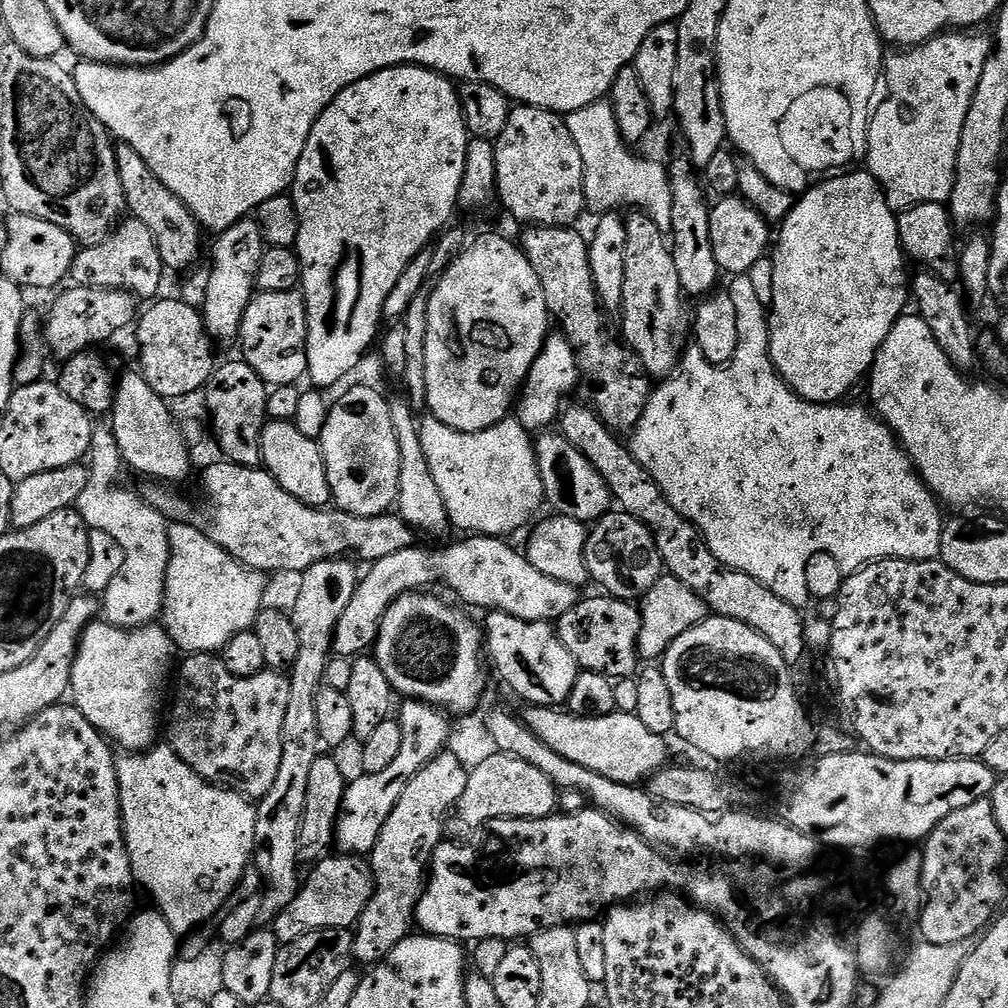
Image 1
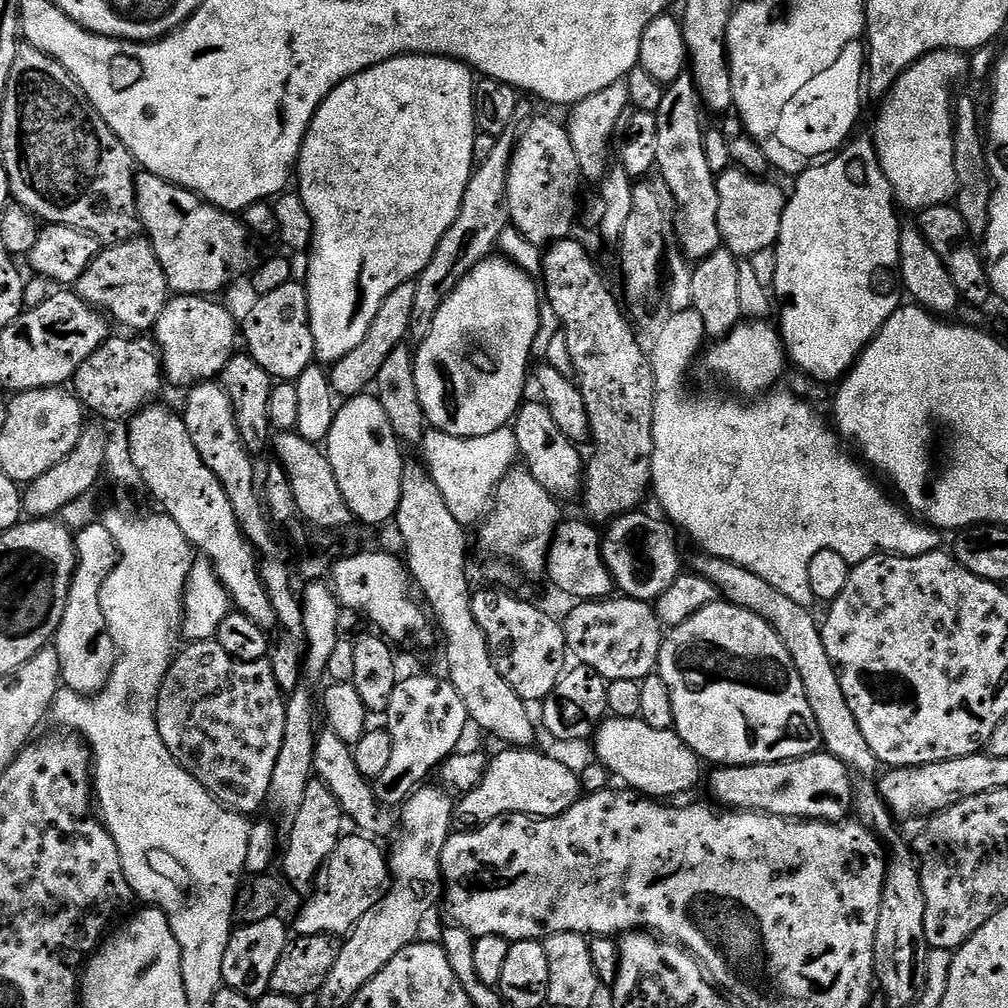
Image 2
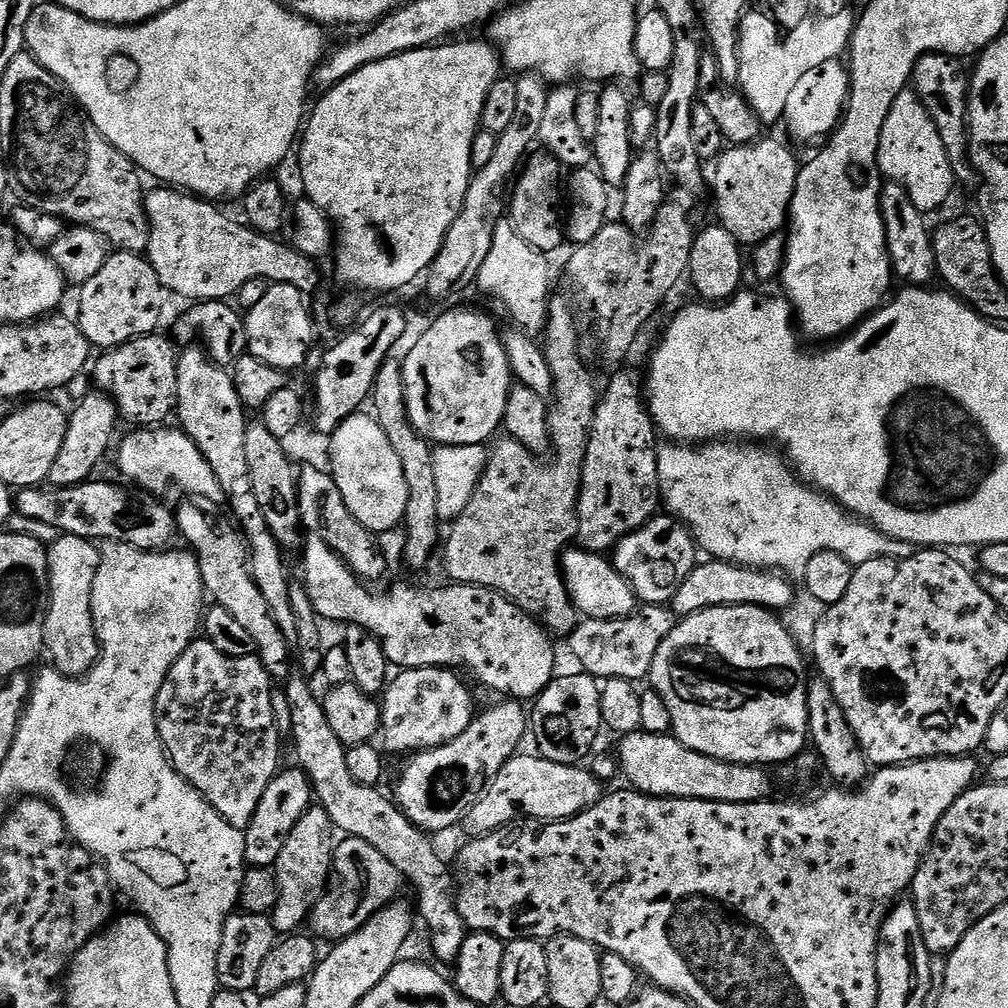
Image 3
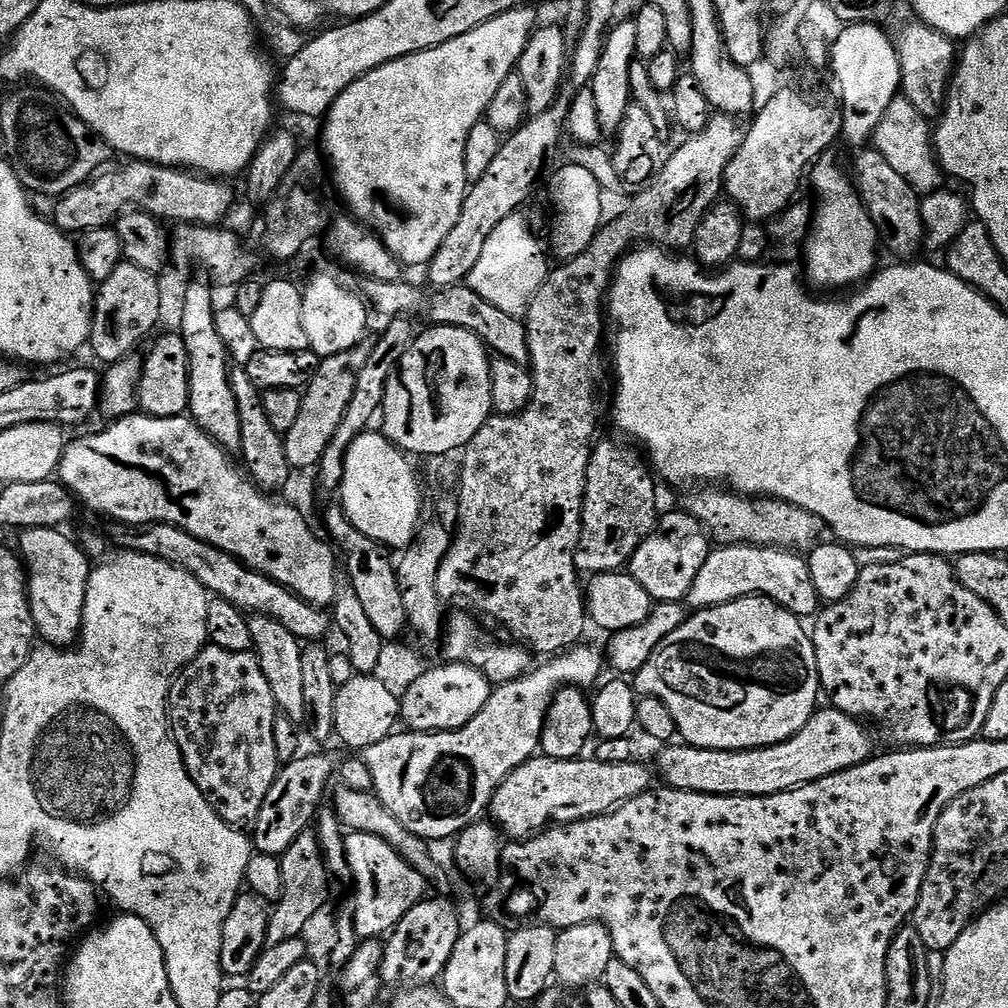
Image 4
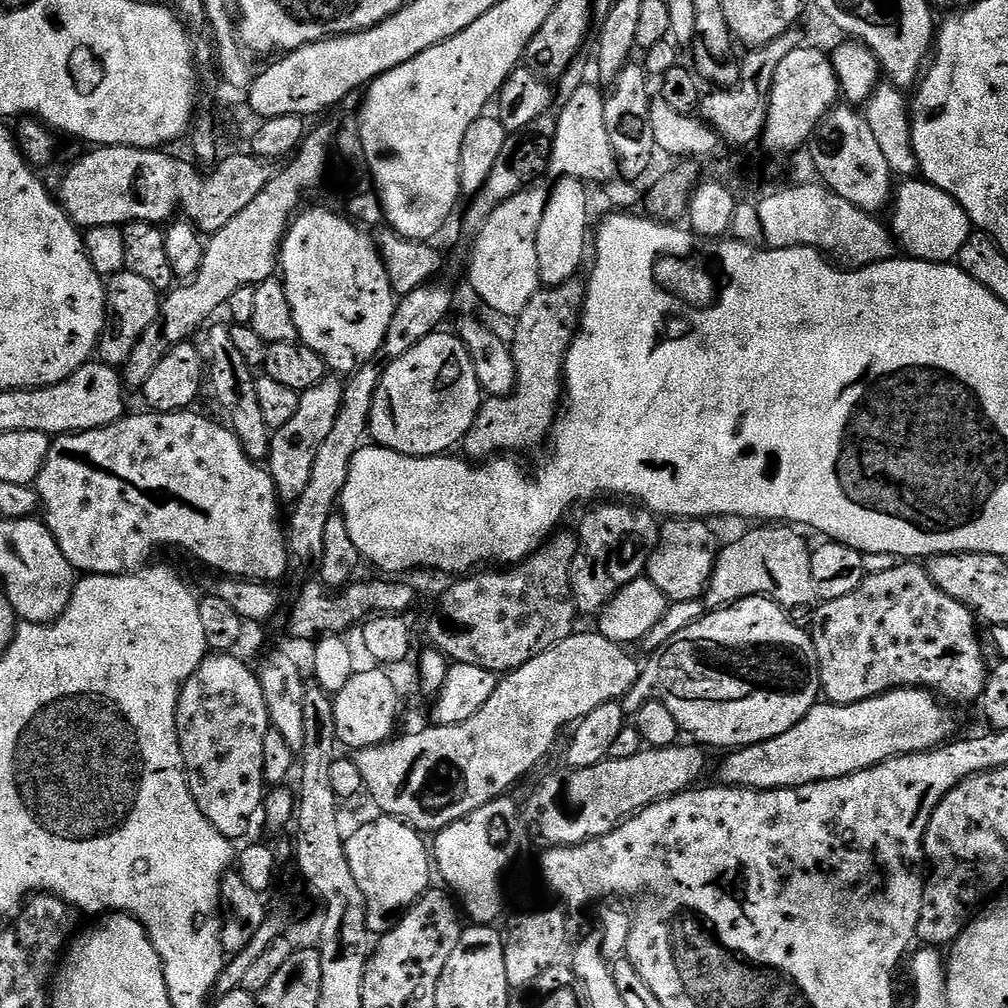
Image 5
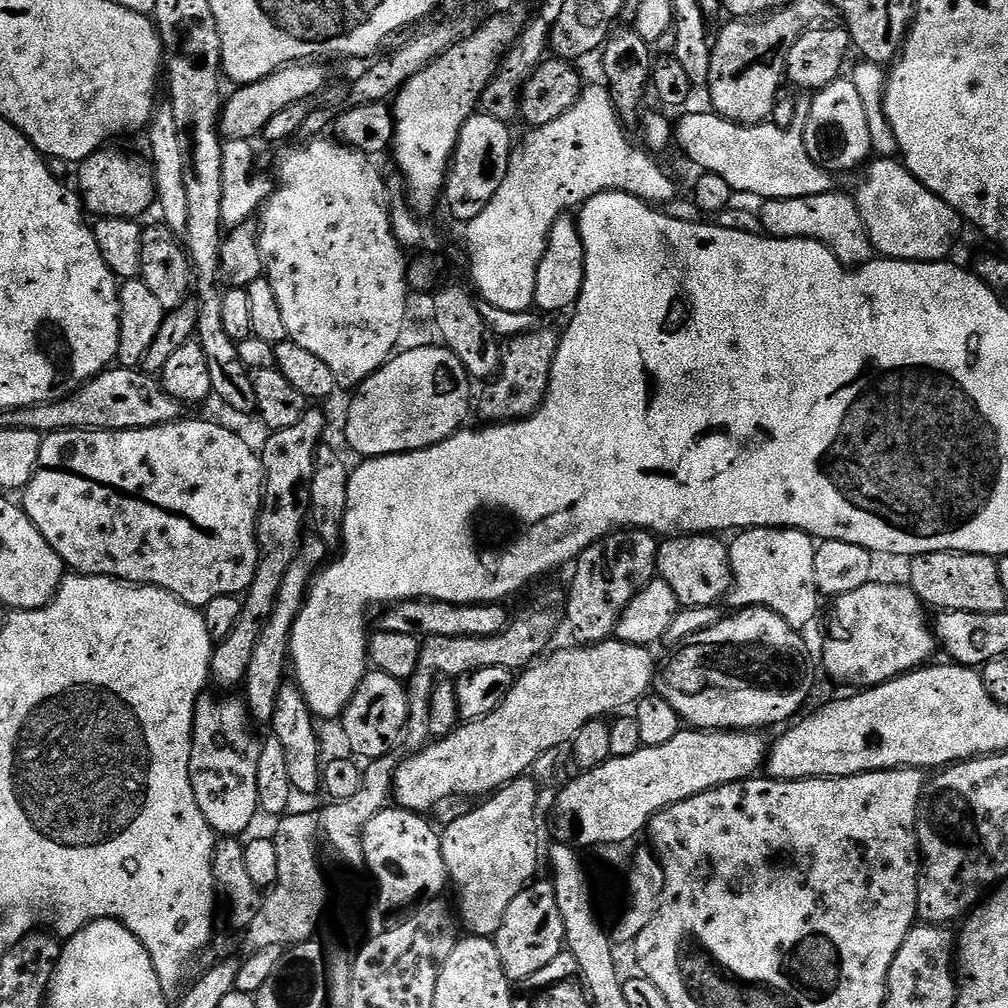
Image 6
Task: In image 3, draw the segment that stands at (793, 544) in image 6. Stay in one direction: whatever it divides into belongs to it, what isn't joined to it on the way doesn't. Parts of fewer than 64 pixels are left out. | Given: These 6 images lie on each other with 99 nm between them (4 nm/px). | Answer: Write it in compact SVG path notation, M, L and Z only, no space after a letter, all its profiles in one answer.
M715 558L697 563L696 569L678 586L678 594L670 602L670 607L677 617L693 616L704 608L725 608L731 604L753 604L759 608L780 610L792 604L793 581L775 570L757 570L745 568L739 564L730 564L727 560Z

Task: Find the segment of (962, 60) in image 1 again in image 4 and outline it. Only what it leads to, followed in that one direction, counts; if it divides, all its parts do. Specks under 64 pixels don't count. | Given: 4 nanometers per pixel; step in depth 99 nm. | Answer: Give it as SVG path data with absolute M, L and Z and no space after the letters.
M897 98L890 102L890 108L886 114L882 114L882 122L878 122L878 130L874 137L874 147L910 182L910 186L921 194L935 192L941 187L940 176L942 169L934 153L934 132L929 121L910 106L910 102L903 98Z

